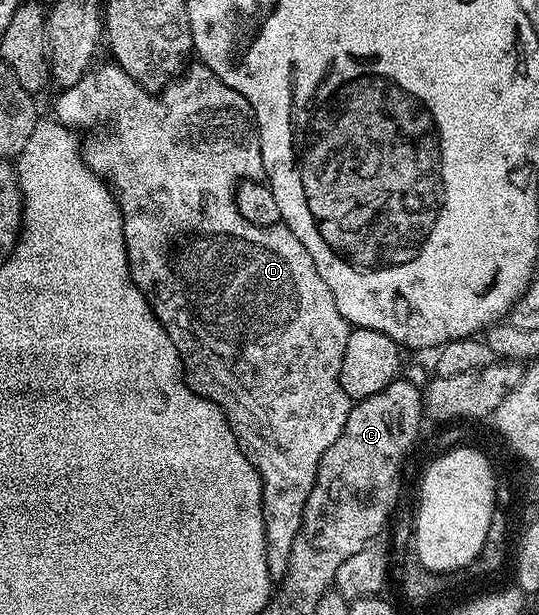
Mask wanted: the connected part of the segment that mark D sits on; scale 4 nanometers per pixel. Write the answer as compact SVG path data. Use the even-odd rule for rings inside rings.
M108 63L109 65L101 65L94 68L92 71L85 72L77 82L66 89L60 90L56 95L57 102L54 103L53 109L55 112L56 120L60 121L61 124L72 127L74 130L82 131L81 129L89 129L93 124L96 123L100 117L105 117L105 121L109 124L109 133L105 129L101 129L98 133L93 133L89 138L84 138L83 144L81 145L81 158L85 161L85 166L96 173L98 177L104 179L112 188L115 190L116 196L120 198L121 202L119 205L121 211L121 222L123 223L123 235L125 236L125 251L129 257L129 273L133 276L133 282L141 288L141 292L145 294L145 297L149 301L149 306L153 308L153 316L159 319L159 323L167 331L167 335L171 335L171 343L175 343L177 348L177 355L179 358L179 364L183 370L184 376L187 378L190 385L197 390L201 396L205 397L209 401L213 401L219 406L225 413L226 419L229 420L229 426L231 431L235 435L235 439L239 443L239 447L243 451L245 458L257 468L257 474L261 476L261 502L263 503L263 523L265 524L265 550L267 551L267 567L269 568L270 578L280 579L284 577L287 567L289 566L289 560L291 559L291 547L295 543L295 535L299 531L301 526L301 516L303 515L304 505L307 503L308 496L311 493L312 485L316 481L316 473L319 471L320 460L323 459L324 452L327 451L335 439L339 437L339 433L343 431L343 425L347 420L349 408L351 402L347 391L343 391L343 387L339 383L339 367L343 363L343 347L347 347L347 339L351 332L351 326L348 321L343 319L343 315L339 315L339 307L335 307L335 299L331 295L331 291L327 287L327 283L323 283L323 275L319 275L319 271L315 267L315 263L311 259L311 255L307 255L307 249L303 243L299 242L299 239L295 238L294 233L287 228L283 223L272 225L271 227L255 227L253 224L247 222L243 215L239 215L237 208L234 205L234 195L236 193L236 182L238 179L241 181L259 181L265 177L265 168L263 167L263 151L261 150L261 137L257 133L257 120L253 114L253 108L251 103L247 103L247 99L243 99L243 95L239 95L239 91L235 91L231 87L227 87L227 83L223 83L223 79L219 79L219 75L215 75L215 71L211 71L206 65L200 63L193 63L184 70L183 75L178 76L169 82L168 85L158 94L150 93L145 90L144 87L140 86L135 79L127 75L126 71L123 71L120 66L116 63Z

